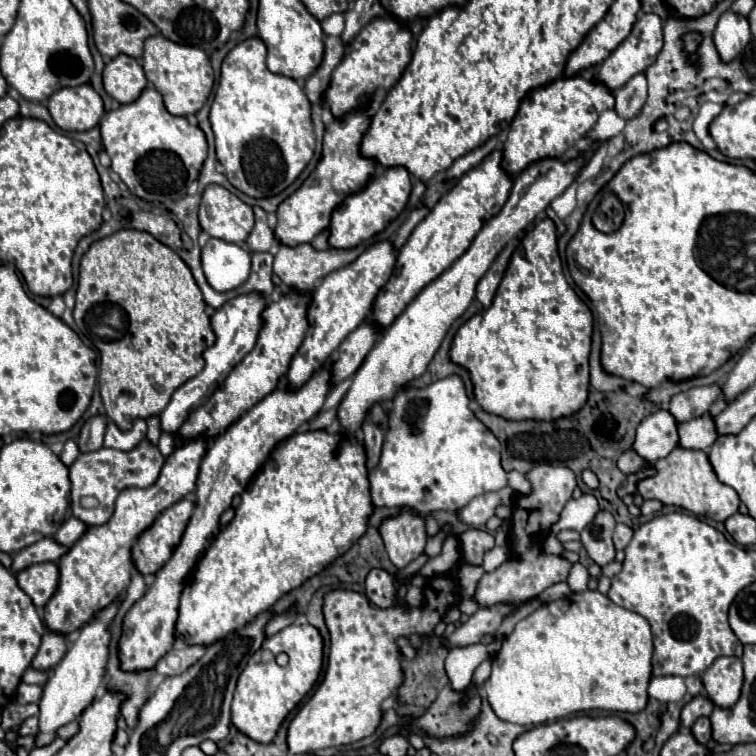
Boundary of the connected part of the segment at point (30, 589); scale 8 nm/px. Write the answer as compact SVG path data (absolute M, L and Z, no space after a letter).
M55 562L33 564L23 572L17 572L19 586L31 596L35 608L45 608L59 582L59 568Z

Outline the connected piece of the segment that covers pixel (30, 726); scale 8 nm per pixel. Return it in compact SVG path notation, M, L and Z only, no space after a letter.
M31 716L31 718L27 718L27 720L21 724L19 736L27 736L27 734L35 736L37 732L39 732L39 720L37 720L37 716Z

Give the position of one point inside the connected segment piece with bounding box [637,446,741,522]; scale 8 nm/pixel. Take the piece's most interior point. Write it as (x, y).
(686, 479)

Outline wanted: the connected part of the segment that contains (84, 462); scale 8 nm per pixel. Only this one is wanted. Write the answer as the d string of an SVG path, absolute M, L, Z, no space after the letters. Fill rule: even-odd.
M143 440L143 444L139 444L137 448L133 448L131 452L115 452L113 448L101 448L97 452L87 452L87 454L79 454L79 458L69 466L69 480L71 480L71 510L73 516L81 522L85 522L87 526L97 526L97 524L105 524L111 514L113 514L113 504L115 498L121 490L129 488L129 486L137 486L137 488L147 488L151 486L163 466L165 458L161 456L157 446L151 446L147 440ZM81 496L93 496L99 500L99 506L93 510L85 510L79 504Z

